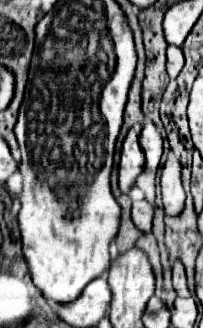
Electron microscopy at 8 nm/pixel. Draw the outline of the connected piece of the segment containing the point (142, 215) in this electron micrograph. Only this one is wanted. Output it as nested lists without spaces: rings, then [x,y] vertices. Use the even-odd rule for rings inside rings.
[[[139,200],[133,202],[131,208],[131,216],[133,216],[133,224],[141,230],[141,232],[151,232],[151,220],[153,220],[153,206],[147,200]]]

